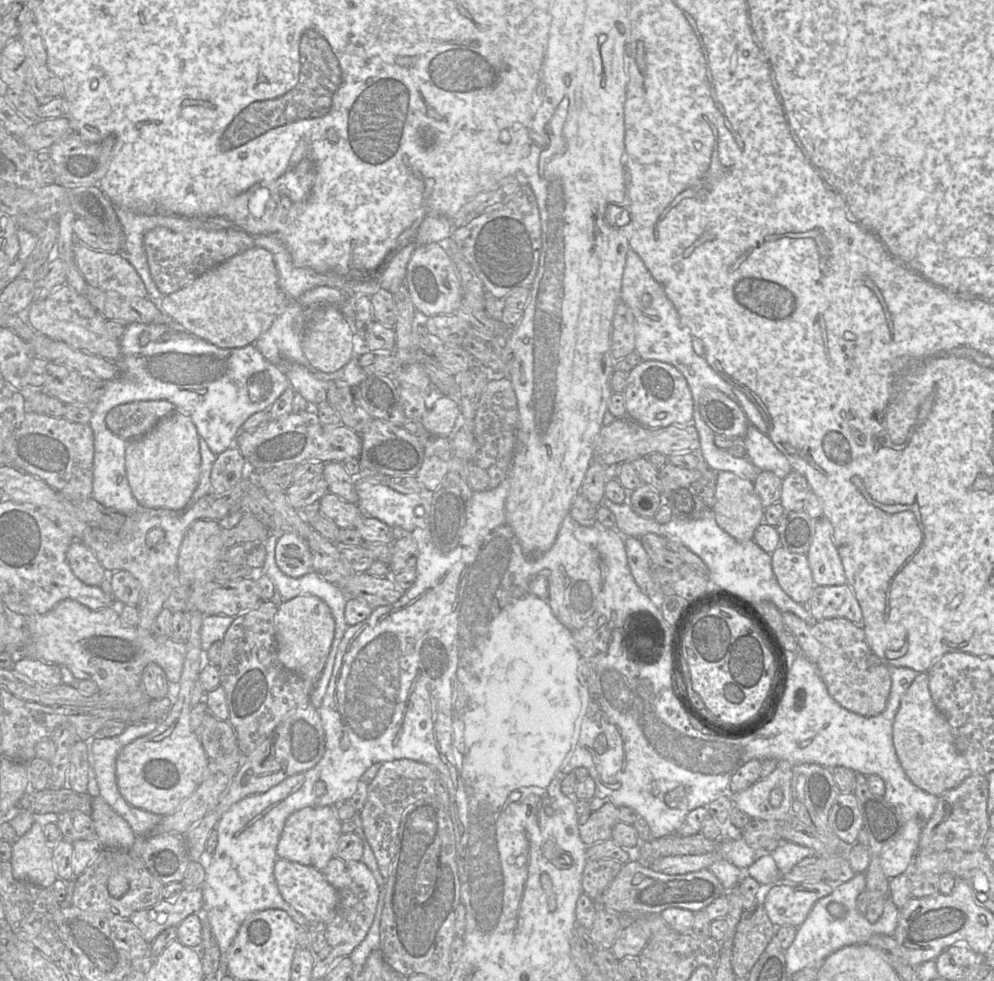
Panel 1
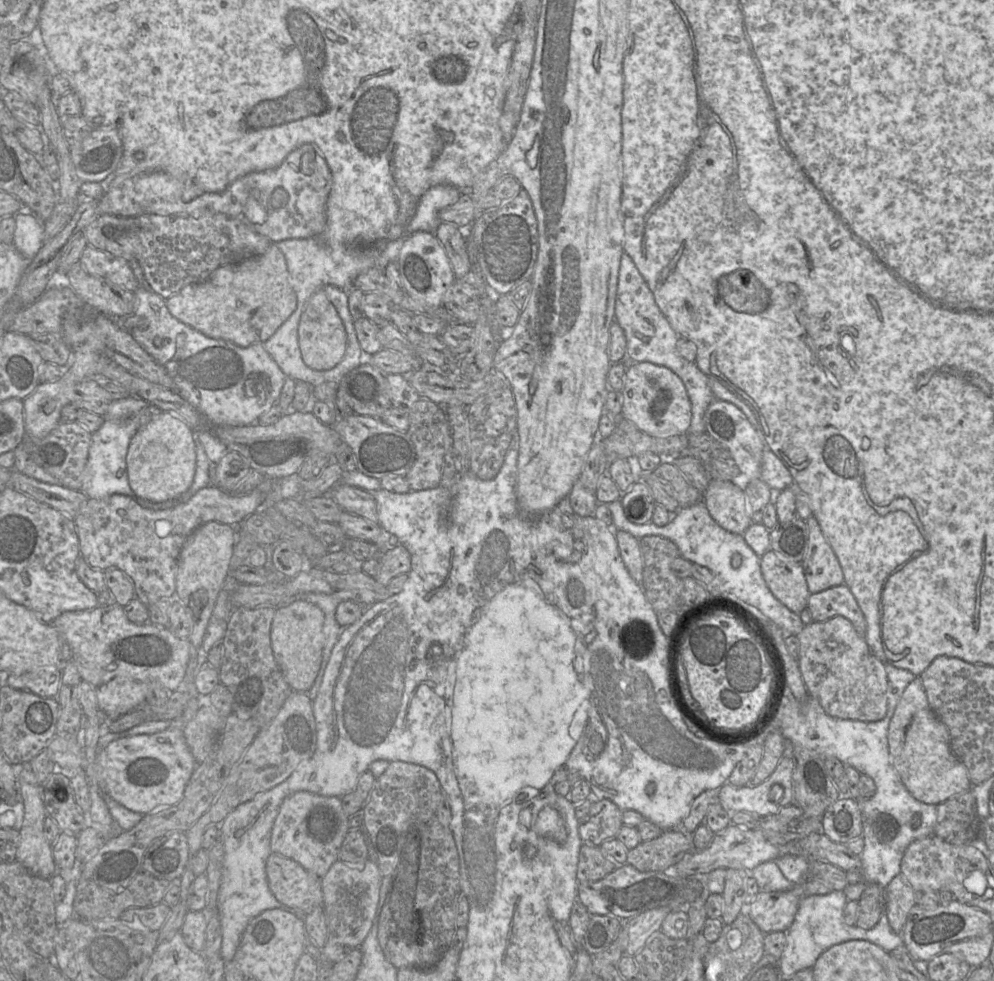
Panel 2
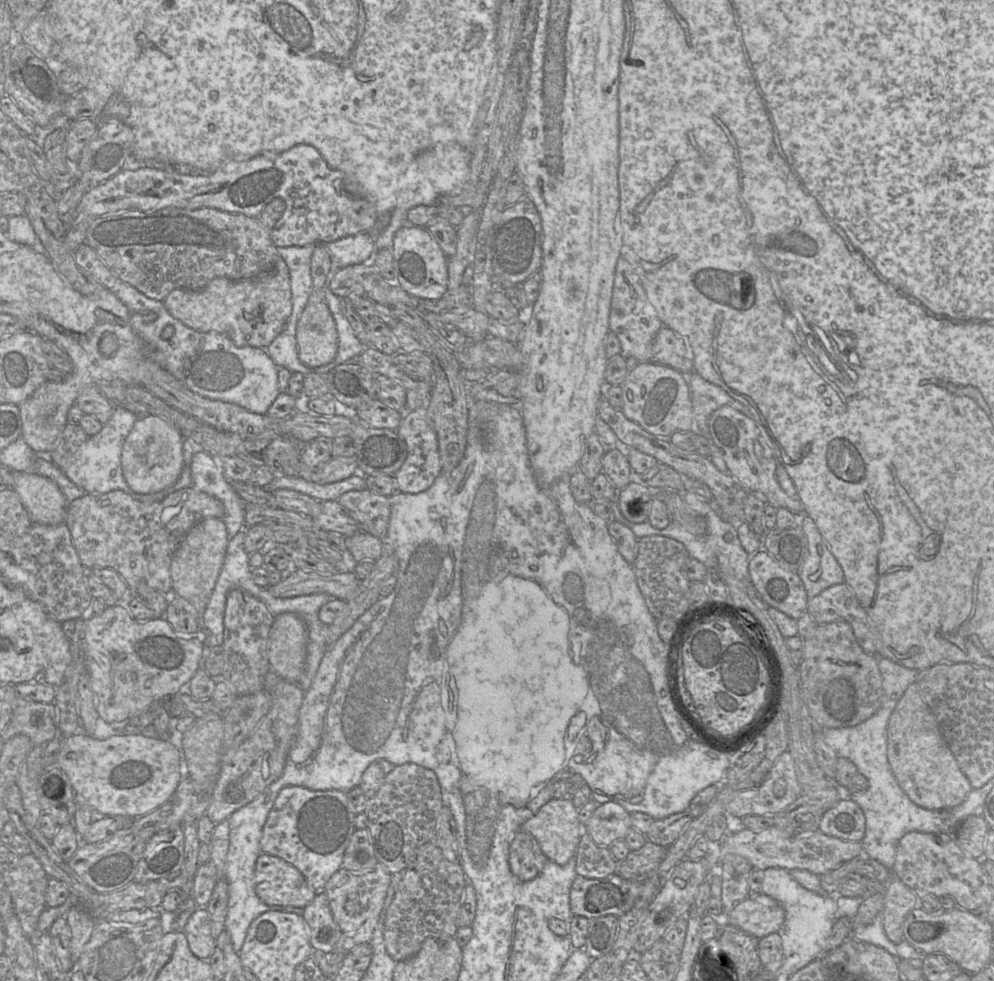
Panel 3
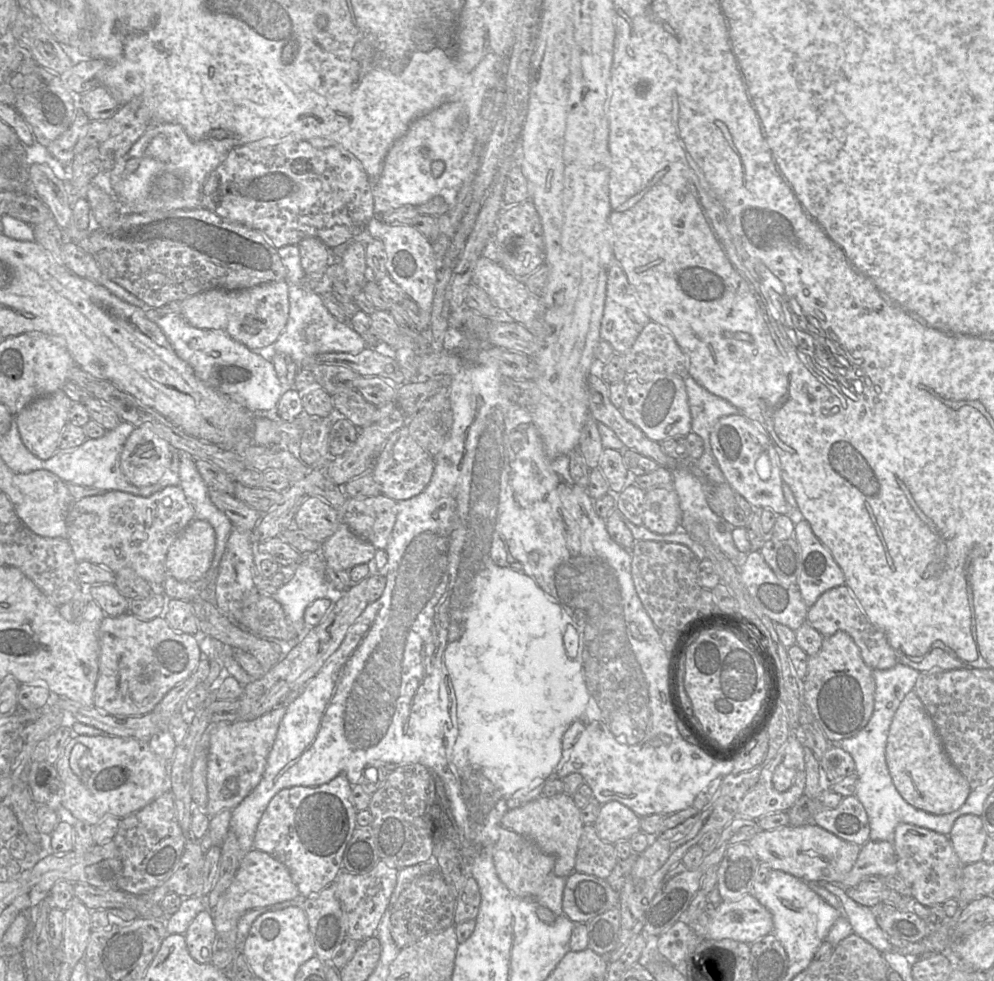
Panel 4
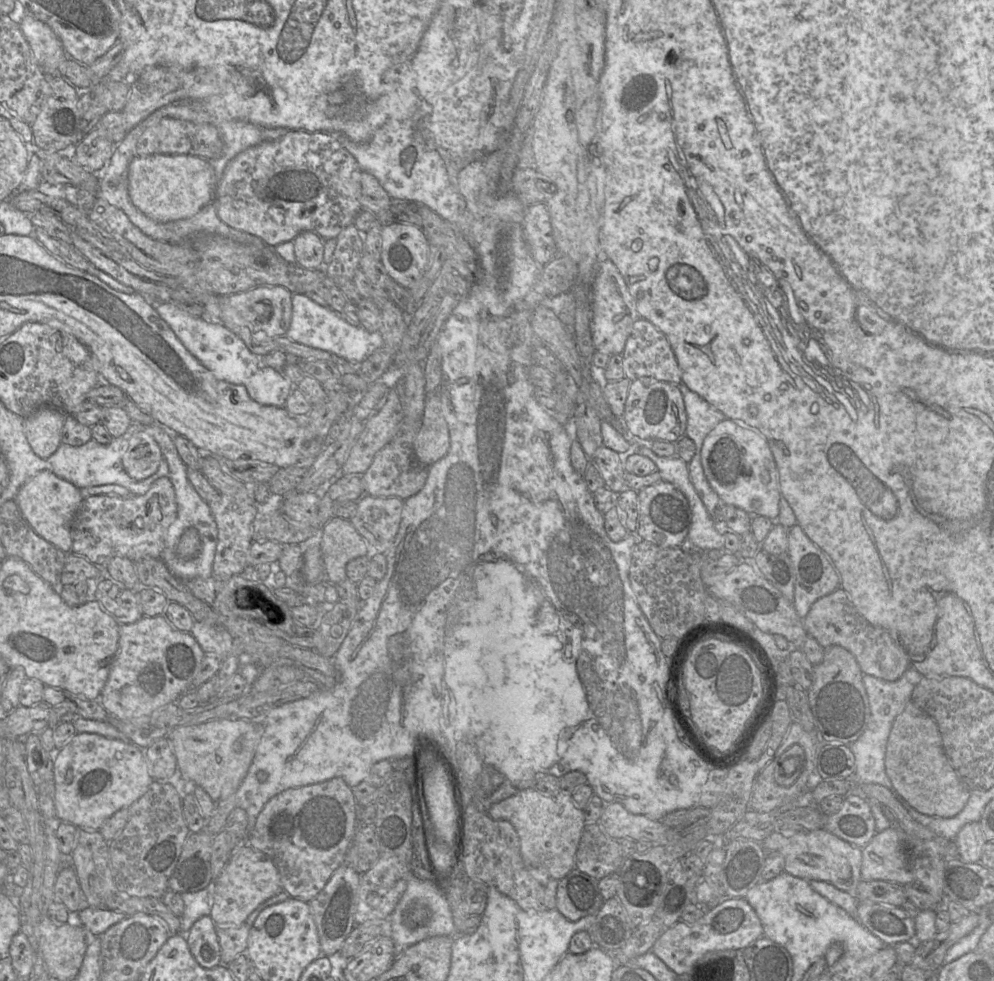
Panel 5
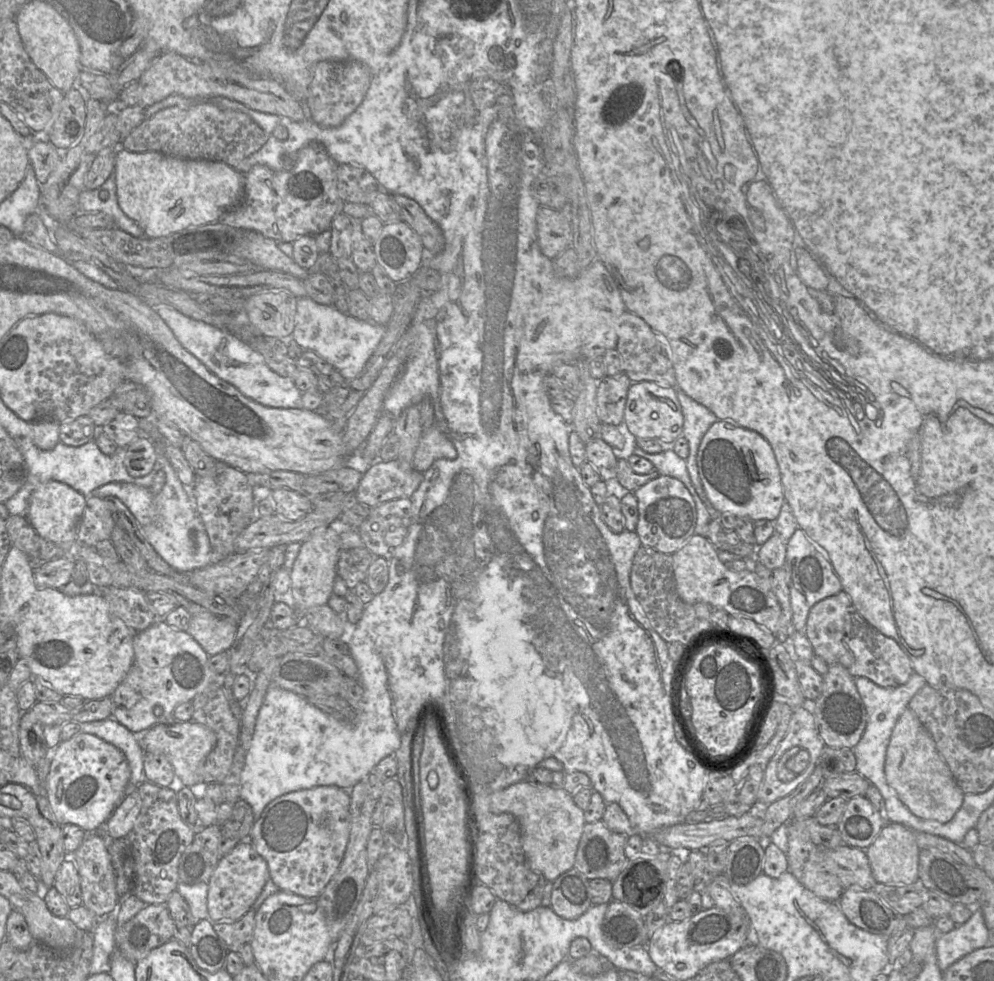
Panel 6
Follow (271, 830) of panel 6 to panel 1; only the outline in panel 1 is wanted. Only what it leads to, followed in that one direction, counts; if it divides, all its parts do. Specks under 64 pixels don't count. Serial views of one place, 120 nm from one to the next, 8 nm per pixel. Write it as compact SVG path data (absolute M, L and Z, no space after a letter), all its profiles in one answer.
M332 806L306 807L289 816L277 845L278 859L289 860L319 871L335 856L338 840L342 835L342 821Z

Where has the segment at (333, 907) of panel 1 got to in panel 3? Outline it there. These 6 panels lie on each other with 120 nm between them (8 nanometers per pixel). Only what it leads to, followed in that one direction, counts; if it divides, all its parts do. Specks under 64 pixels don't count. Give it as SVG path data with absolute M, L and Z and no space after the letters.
M260 853L255 866L255 892L260 900L270 906L305 908L319 891L315 891L293 865L277 856Z

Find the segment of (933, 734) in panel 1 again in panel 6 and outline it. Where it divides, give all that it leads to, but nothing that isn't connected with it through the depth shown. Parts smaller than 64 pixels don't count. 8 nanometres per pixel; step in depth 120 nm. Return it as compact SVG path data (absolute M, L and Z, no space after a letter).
M908 707L893 728L886 751L884 772L888 785L919 818L947 823L962 806L965 793L939 754L931 734Z

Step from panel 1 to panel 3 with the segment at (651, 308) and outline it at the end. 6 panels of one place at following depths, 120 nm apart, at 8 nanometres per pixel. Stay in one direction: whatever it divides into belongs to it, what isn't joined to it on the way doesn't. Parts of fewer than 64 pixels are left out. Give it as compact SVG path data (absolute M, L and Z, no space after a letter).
M620 257L615 269L609 313L609 331L618 337L621 345L620 355L626 359L629 370L638 363L652 362L652 343L662 326L665 325L648 300L636 271L627 260Z

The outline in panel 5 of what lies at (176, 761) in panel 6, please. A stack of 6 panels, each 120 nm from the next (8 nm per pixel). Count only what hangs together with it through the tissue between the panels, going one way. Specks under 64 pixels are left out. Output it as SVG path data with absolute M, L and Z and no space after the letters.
M222 718L177 727L166 737L172 744L178 770L184 781L193 781L215 802L218 802L236 794L252 764L263 731L263 719L250 721L240 718Z

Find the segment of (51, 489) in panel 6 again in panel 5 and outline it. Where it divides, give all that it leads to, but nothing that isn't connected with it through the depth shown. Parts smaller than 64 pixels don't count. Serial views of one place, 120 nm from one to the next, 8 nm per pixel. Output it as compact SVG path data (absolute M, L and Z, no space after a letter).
M43 470L31 477L20 488L15 498L19 510L32 529L66 553L72 552L72 520L82 501L80 489L49 470Z

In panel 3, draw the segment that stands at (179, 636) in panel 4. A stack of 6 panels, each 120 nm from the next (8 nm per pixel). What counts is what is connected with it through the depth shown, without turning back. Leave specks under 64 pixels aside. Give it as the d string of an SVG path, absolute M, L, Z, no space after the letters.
M124 602L106 606L98 615L86 615L85 624L85 666L95 694L96 710L107 723L128 721L153 702L172 697L184 690L190 679L200 668L203 644L195 636L177 634L164 617L147 621L134 619Z

